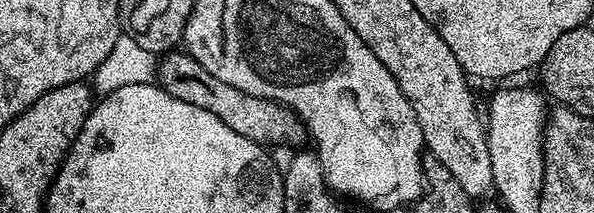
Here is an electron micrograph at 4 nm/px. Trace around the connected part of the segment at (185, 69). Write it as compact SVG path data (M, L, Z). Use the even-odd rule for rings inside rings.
M184 50L164 53L157 62L156 83L171 98L179 98L179 102L191 102L191 106L199 106L199 110L207 110L219 118L235 134L243 134L243 138L251 138L262 146L301 146L307 140L305 124L297 117L292 108L277 104L267 98L259 98L251 94L243 94L243 90L235 90L235 86L227 86L215 74L207 74L195 58L191 58Z

